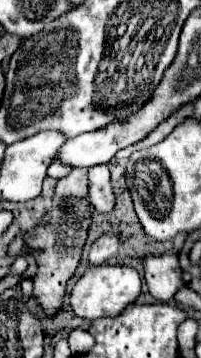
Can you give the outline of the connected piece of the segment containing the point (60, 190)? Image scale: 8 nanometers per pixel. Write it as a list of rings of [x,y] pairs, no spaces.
[[[72,169],[72,175],[56,183],[54,203],[62,203],[66,199],[84,199],[84,197],[88,197],[86,169]]]

